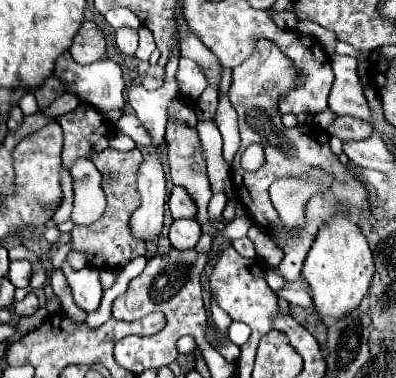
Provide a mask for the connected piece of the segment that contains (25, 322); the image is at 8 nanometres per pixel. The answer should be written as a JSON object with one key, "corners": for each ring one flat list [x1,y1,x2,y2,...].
{"corners":[[38,309,34,315,24,315,24,317,20,317,20,321,18,321,18,325,20,325,18,335,26,335,28,331,34,331,36,327,40,327,40,325,44,323,46,317,48,317,48,311,46,311,46,309]]}

